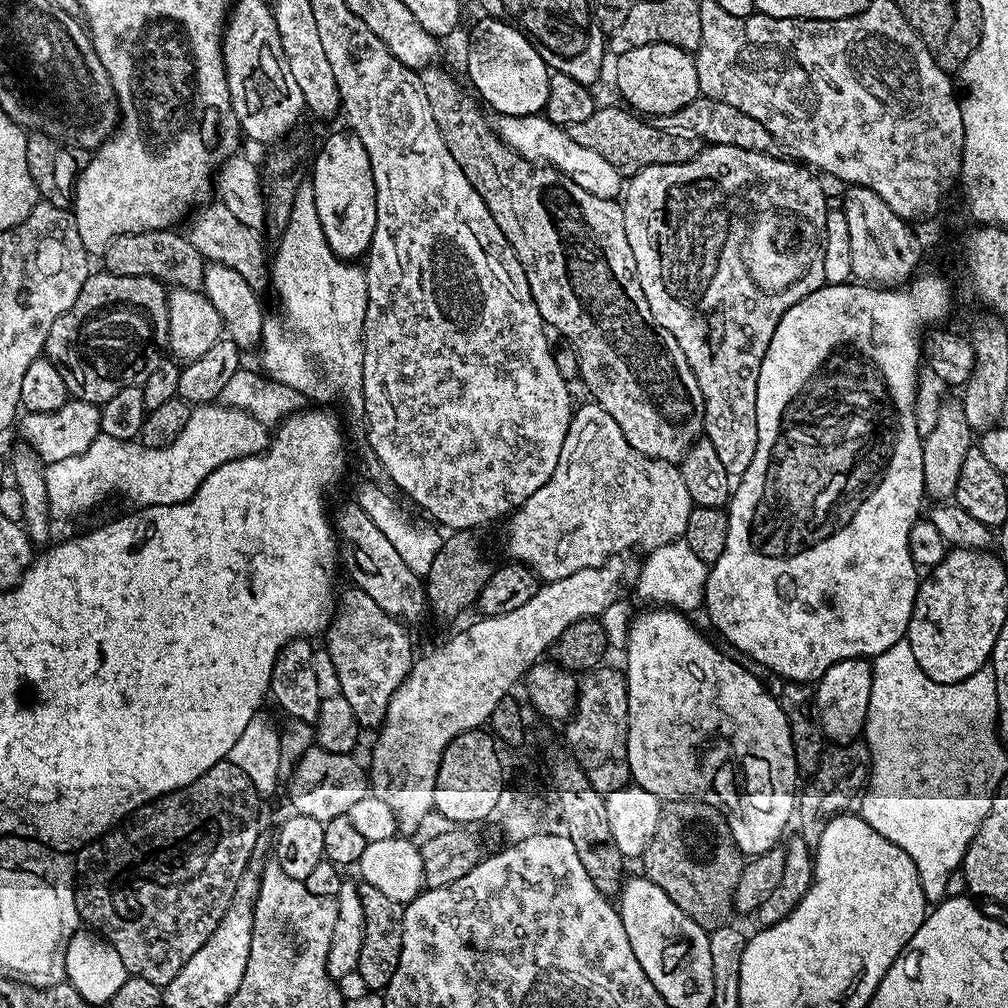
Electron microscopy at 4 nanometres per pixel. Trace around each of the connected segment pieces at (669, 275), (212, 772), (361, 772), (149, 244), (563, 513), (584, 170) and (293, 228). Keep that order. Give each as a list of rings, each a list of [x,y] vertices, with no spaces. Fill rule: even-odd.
[[[710,144],[701,147],[700,153],[690,162],[681,164],[671,164],[670,166],[646,166],[640,172],[631,173],[629,182],[622,192],[622,207],[624,209],[624,221],[626,222],[626,239],[630,242],[630,250],[634,250],[634,262],[636,263],[636,276],[640,280],[642,290],[646,294],[646,302],[650,306],[650,314],[682,346],[682,354],[686,354],[686,362],[702,390],[704,399],[704,430],[703,435],[714,446],[714,451],[718,453],[718,458],[722,461],[722,466],[726,466],[729,477],[739,478],[750,466],[754,458],[754,450],[758,450],[758,418],[756,417],[756,399],[758,398],[758,376],[762,366],[762,360],[766,350],[770,346],[770,338],[774,338],[774,330],[778,322],[782,322],[782,314],[790,310],[792,304],[797,304],[802,298],[814,294],[814,290],[823,288],[826,281],[824,279],[823,267],[808,266],[802,274],[800,280],[794,282],[788,289],[781,292],[764,292],[753,281],[744,265],[745,240],[750,227],[750,215],[748,208],[753,208],[753,213],[759,214],[771,212],[773,210],[783,210],[799,216],[801,219],[811,222],[822,222],[830,210],[828,196],[824,193],[824,188],[820,185],[821,177],[813,169],[800,162],[793,162],[791,159],[784,160],[780,156],[768,156],[765,152],[755,152],[754,150],[742,150],[738,146],[722,146],[721,144]]]
[[[225,758],[210,766],[206,774],[194,778],[186,786],[178,790],[168,792],[165,796],[160,796],[157,800],[152,800],[148,804],[143,804],[137,808],[131,816],[116,825],[110,832],[103,832],[97,840],[91,840],[83,848],[79,849],[74,856],[74,875],[78,881],[78,896],[82,901],[80,904],[80,919],[89,929],[95,930],[105,940],[109,940],[118,950],[118,955],[122,958],[122,966],[126,966],[129,976],[141,976],[150,978],[150,982],[161,986],[169,984],[170,981],[198,954],[200,947],[214,934],[218,922],[222,922],[222,914],[230,906],[230,898],[234,898],[234,890],[238,886],[238,878],[248,869],[250,861],[253,859],[252,847],[256,844],[256,839],[260,836],[260,803],[262,797],[256,792],[250,778],[234,766],[232,761]]]
[[[313,746],[297,762],[291,779],[287,781],[288,796],[292,799],[291,811],[298,816],[309,816],[326,821],[347,816],[350,806],[370,795],[370,776],[352,754],[334,754],[330,750]]]
[[[159,228],[149,232],[131,232],[116,236],[105,246],[102,253],[103,271],[130,278],[149,276],[160,280],[165,286],[199,289],[204,283],[206,261],[187,238],[176,230]]]
[[[587,403],[573,411],[560,465],[554,470],[550,482],[546,482],[542,490],[534,490],[534,494],[530,494],[507,521],[504,548],[512,555],[509,557],[517,564],[524,564],[544,582],[570,578],[570,574],[578,570],[597,568],[607,560],[628,554],[624,552],[639,544],[644,550],[651,550],[681,539],[694,507],[690,490],[686,490],[686,482],[682,482],[682,474],[673,461],[655,460],[631,448],[618,422],[614,422],[600,404]]]
[[[543,114],[535,116],[501,116],[497,115],[494,120],[496,133],[508,143],[520,156],[528,160],[543,162],[550,167],[556,168],[562,174],[566,174],[582,190],[594,194],[594,198],[606,198],[616,200],[622,192],[622,174],[602,154],[595,150],[586,150],[579,142],[574,142],[566,128],[559,128],[554,122],[550,122]]]
[[[311,179],[299,181],[297,194],[294,195],[293,210],[289,224],[279,233],[280,245],[273,253],[270,262],[270,284],[280,295],[280,304],[284,307],[281,320],[265,319],[263,334],[258,345],[260,364],[267,376],[260,372],[251,372],[248,366],[241,366],[226,382],[220,400],[229,408],[237,408],[246,414],[258,418],[258,422],[269,426],[279,425],[280,421],[293,412],[305,407],[306,401],[300,397],[309,396],[312,402],[328,402],[334,396],[344,400],[344,408],[352,419],[352,432],[356,436],[365,435],[368,419],[364,416],[364,395],[362,394],[362,358],[364,357],[364,323],[368,305],[368,278],[359,263],[349,262],[336,255],[326,242],[322,222],[318,218],[318,206],[314,198],[314,186]]]

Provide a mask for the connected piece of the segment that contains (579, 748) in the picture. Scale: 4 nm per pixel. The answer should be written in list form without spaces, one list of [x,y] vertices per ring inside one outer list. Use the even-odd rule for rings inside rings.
[[[597,666],[579,681],[580,696],[576,699],[576,710],[567,721],[563,743],[572,757],[582,766],[586,778],[601,794],[625,787],[628,774],[628,682],[623,671],[616,668]]]

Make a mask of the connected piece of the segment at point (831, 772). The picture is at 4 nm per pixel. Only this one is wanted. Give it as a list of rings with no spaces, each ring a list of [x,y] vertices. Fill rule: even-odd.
[[[853,742],[851,744],[832,744],[822,754],[818,762],[818,770],[807,777],[808,784],[798,792],[798,834],[811,849],[816,849],[822,838],[822,830],[828,823],[841,814],[847,813],[848,808],[857,803],[858,797],[865,791],[872,767],[872,756],[868,753],[867,743]]]

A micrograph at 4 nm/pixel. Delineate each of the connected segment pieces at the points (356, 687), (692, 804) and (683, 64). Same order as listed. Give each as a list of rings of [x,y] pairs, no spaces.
[[[348,586],[344,593],[339,593],[335,613],[326,629],[326,650],[338,674],[340,695],[350,702],[361,729],[379,729],[386,718],[390,698],[394,698],[398,686],[402,686],[410,674],[414,655],[407,631],[409,629],[401,621],[382,610],[382,606],[362,589]]]
[[[674,800],[661,811],[660,825],[642,857],[643,875],[660,889],[698,926],[711,934],[734,916],[732,899],[746,863],[730,834],[728,820],[705,800]]]
[[[669,44],[638,46],[634,50],[626,50],[626,54],[615,57],[614,63],[616,63],[616,88],[620,91],[621,98],[625,100],[621,101],[631,111],[643,114],[645,117],[669,116],[674,114],[674,110],[682,110],[686,102],[694,102],[696,97],[701,95],[695,55],[678,46]]]

